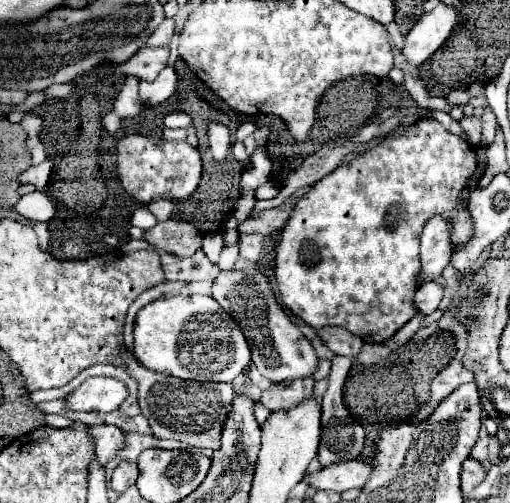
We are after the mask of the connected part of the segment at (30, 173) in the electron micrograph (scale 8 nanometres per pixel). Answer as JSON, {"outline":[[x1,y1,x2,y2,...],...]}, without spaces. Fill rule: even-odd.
{"outline":[[46,160,46,162,38,164,38,166,30,166,26,172,20,174,20,182,22,182,22,184,32,184,32,186,36,186,36,190,44,190,46,184,48,184,48,180,50,180,52,166,54,166,54,164,52,164,50,160]]}

